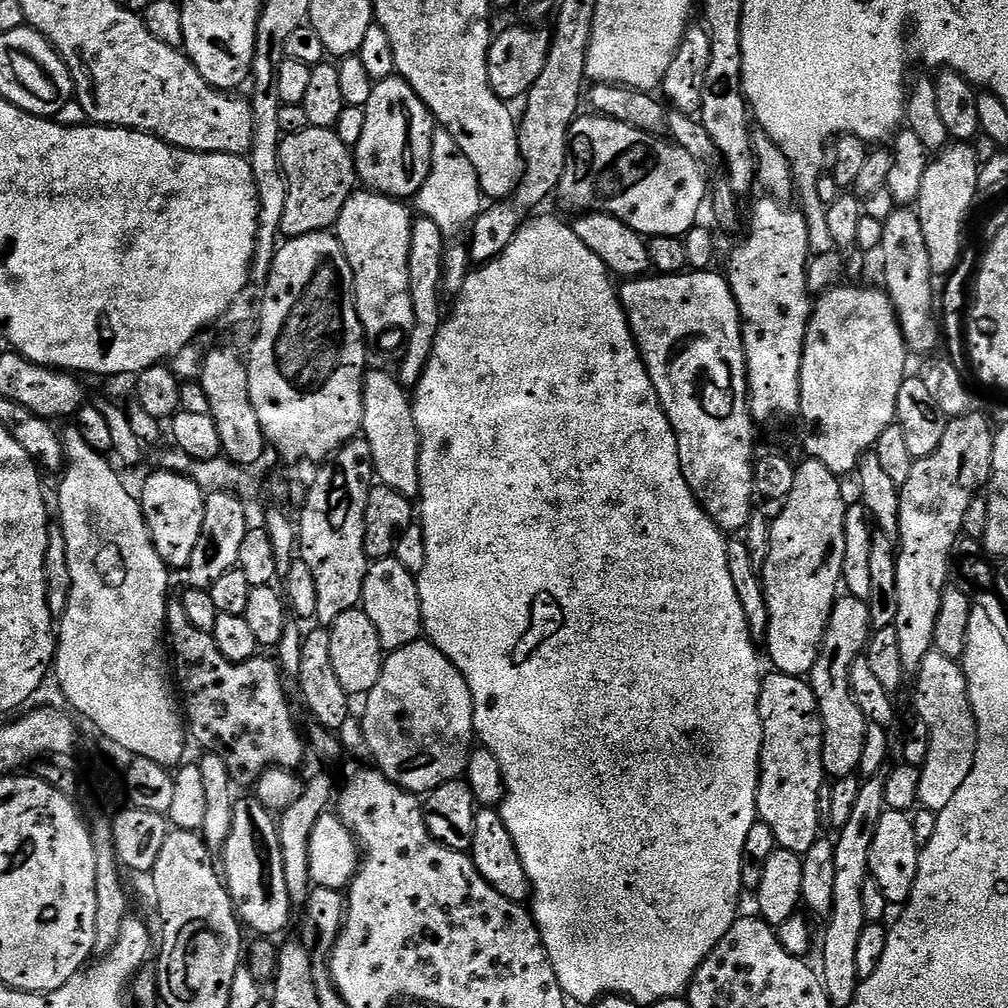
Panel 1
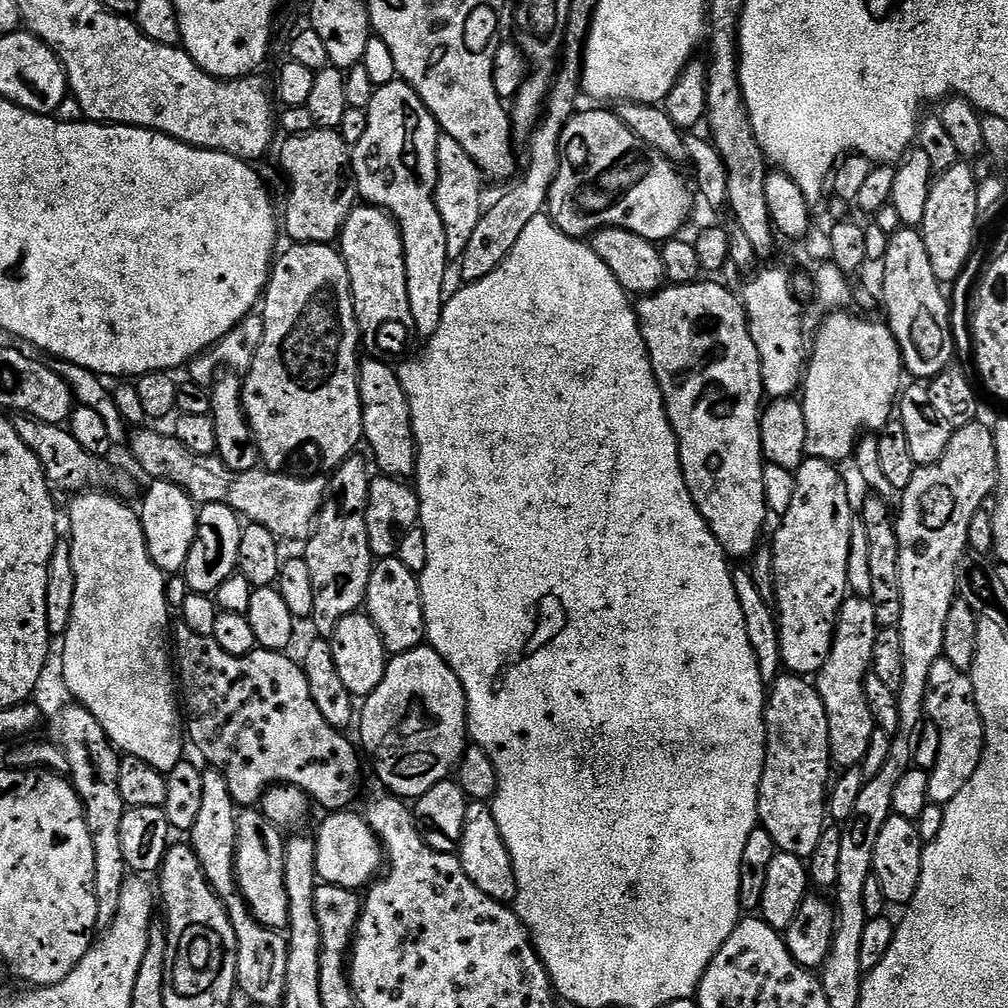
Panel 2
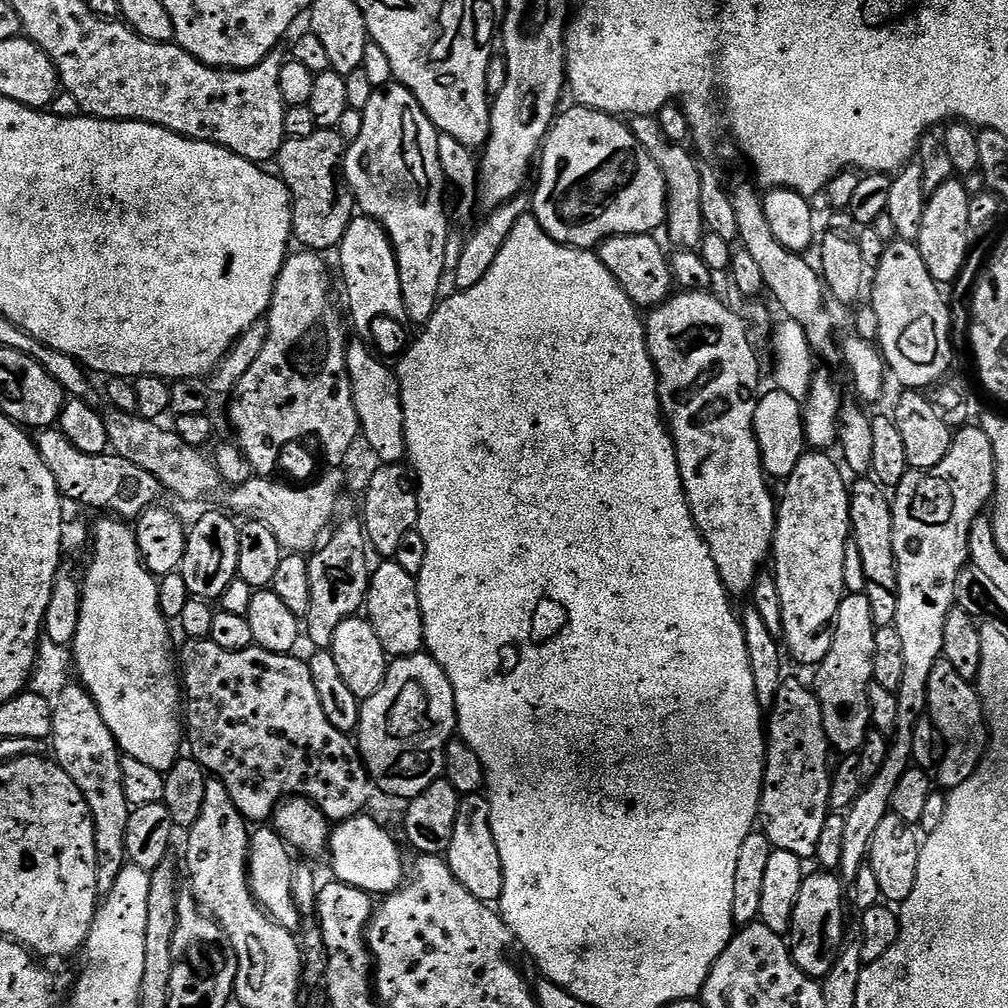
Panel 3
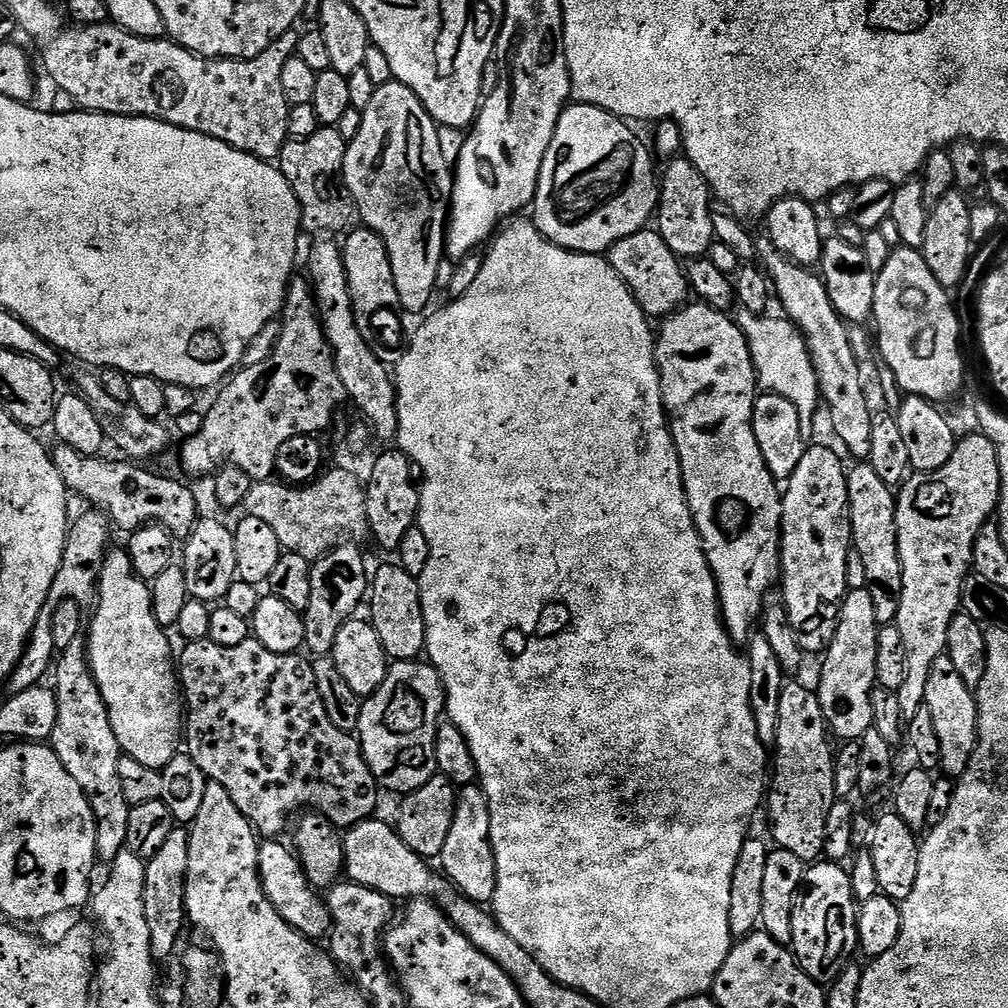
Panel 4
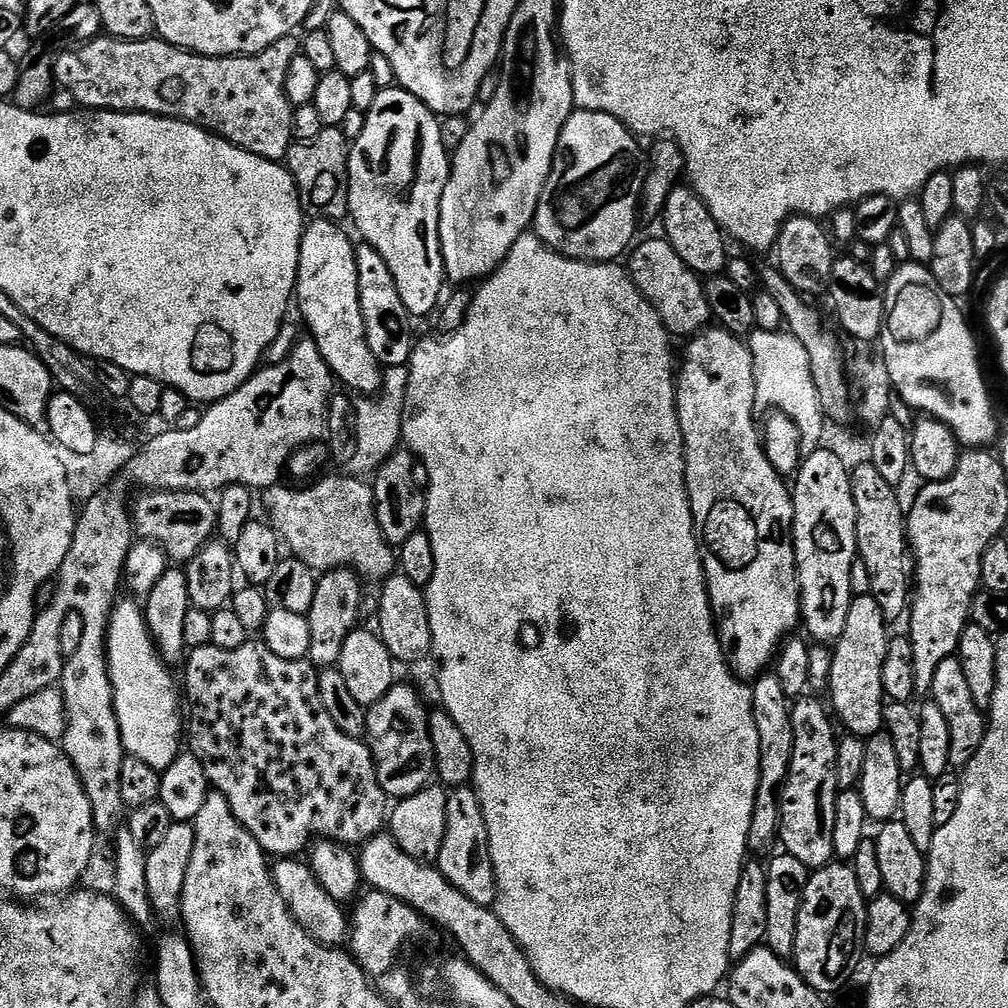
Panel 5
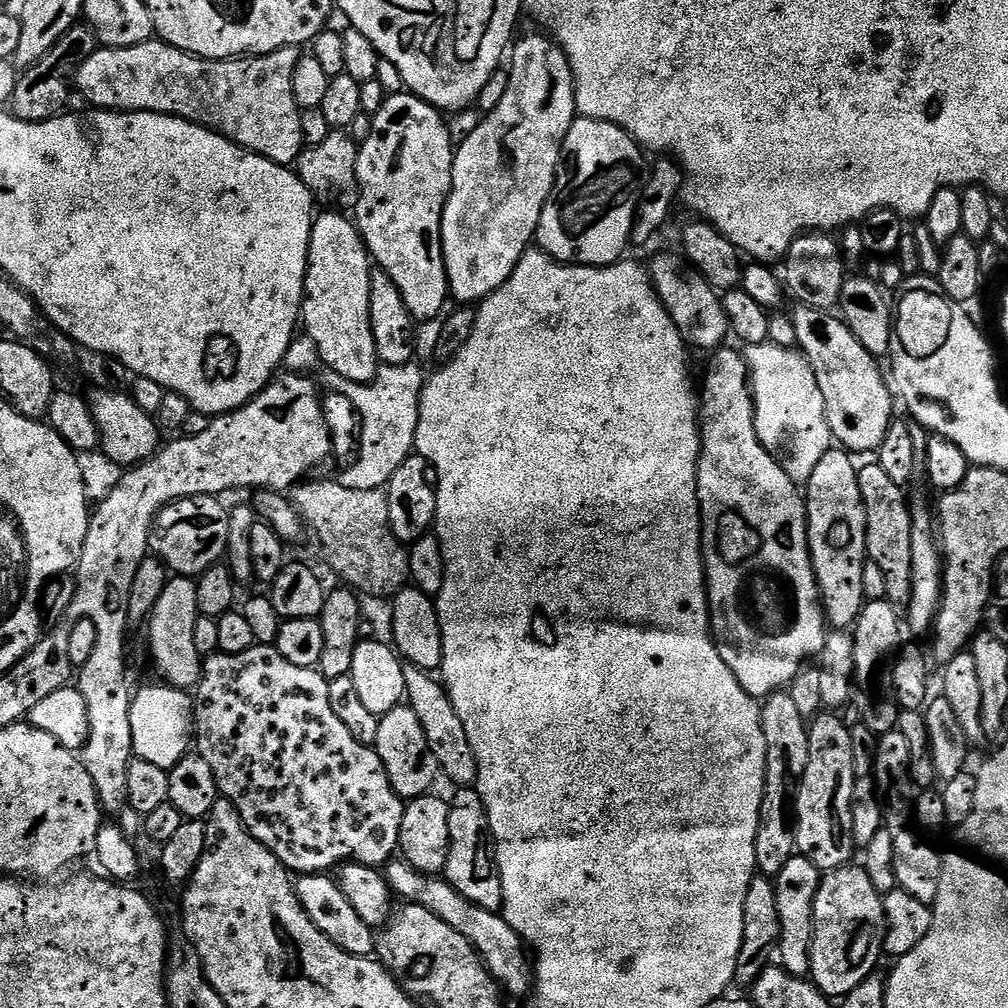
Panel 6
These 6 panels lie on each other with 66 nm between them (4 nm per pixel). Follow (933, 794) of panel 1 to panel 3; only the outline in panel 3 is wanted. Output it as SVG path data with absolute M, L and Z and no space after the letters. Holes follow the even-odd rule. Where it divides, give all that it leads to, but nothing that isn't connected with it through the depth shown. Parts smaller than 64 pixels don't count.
M943 658L935 663L928 682L928 712L930 718L938 729L939 739L942 741L942 755L938 760L938 784L944 790L951 790L962 785L975 772L980 760L985 753L986 741L989 739L988 726L984 715L983 701L979 696L979 691L960 673L956 672L953 664Z

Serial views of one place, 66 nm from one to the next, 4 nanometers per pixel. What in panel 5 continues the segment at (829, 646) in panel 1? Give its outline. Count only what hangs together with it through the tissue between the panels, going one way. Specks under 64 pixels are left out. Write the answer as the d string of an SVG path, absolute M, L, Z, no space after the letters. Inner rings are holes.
M870 594L857 595L846 614L846 630L842 630L834 644L836 653L832 656L832 673L828 676L828 688L832 691L830 708L835 719L840 724L844 723L851 735L861 738L874 736L885 727L886 697L882 686L882 662L886 658L890 639L887 627L889 625L876 599Z

